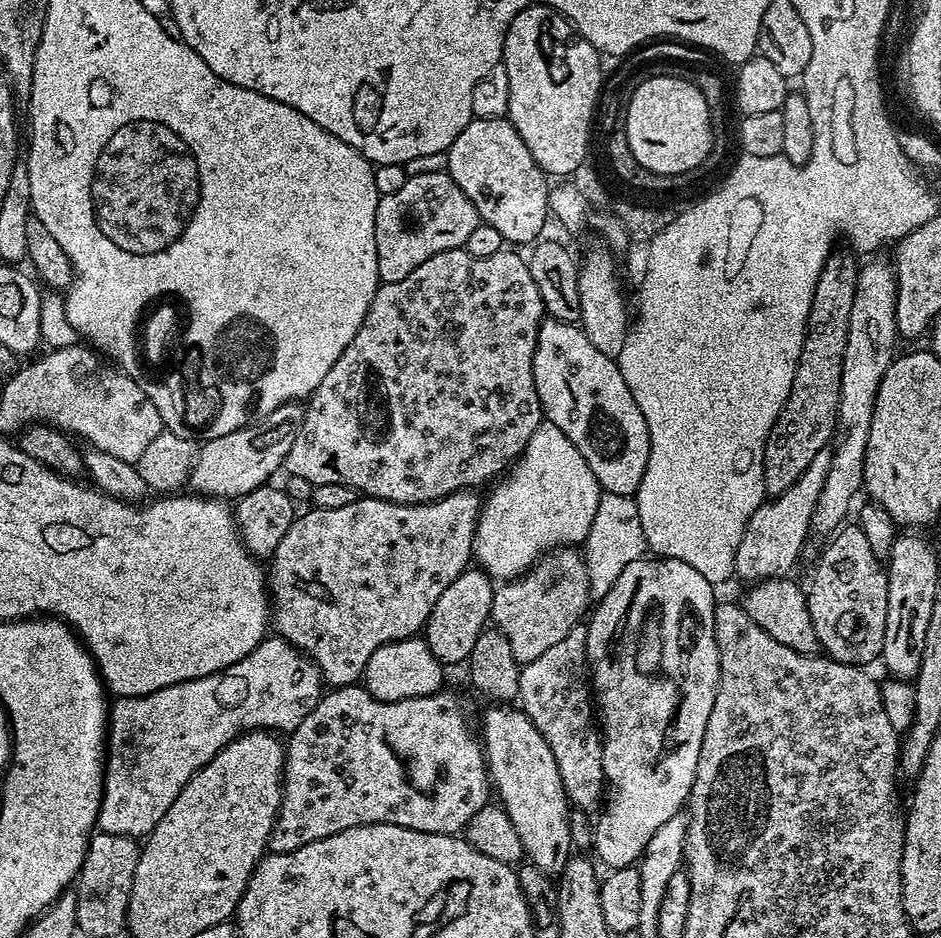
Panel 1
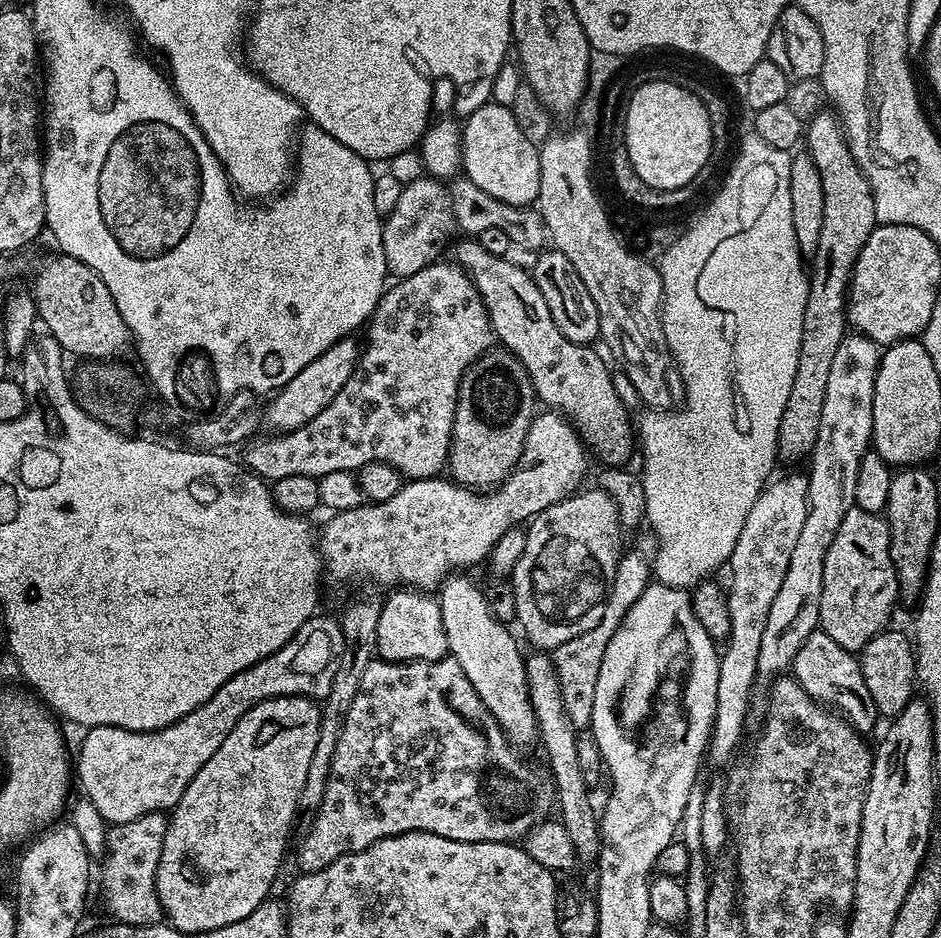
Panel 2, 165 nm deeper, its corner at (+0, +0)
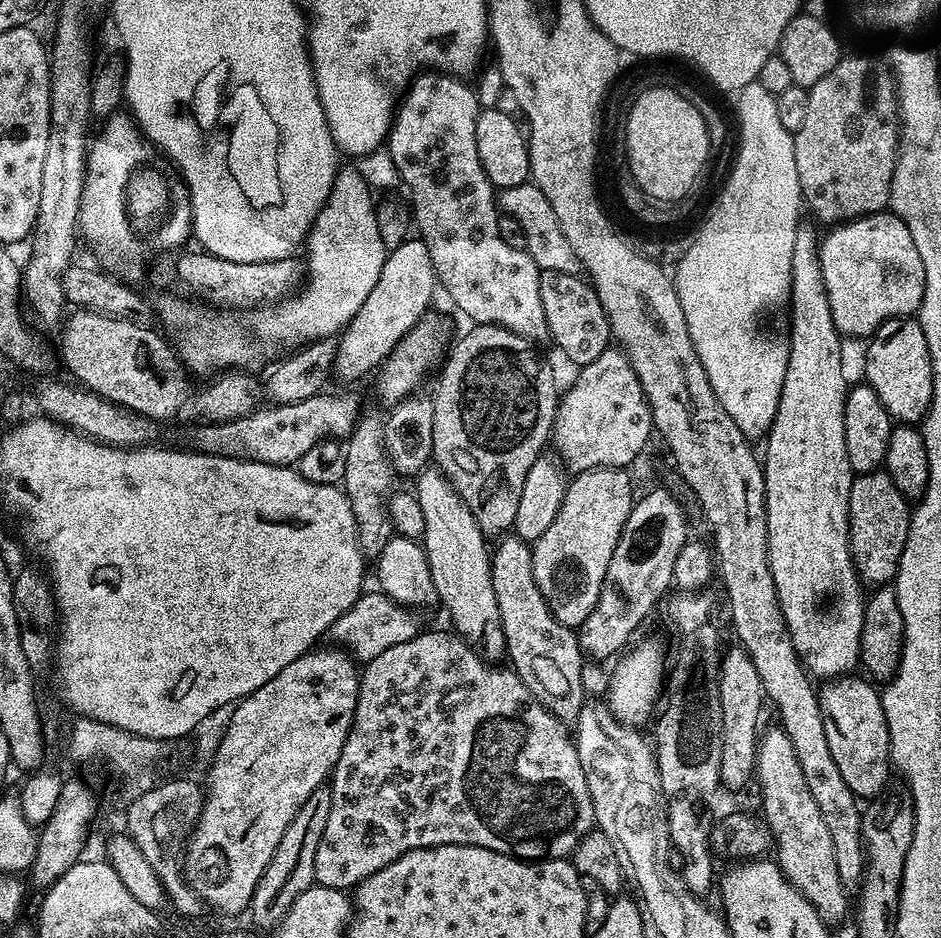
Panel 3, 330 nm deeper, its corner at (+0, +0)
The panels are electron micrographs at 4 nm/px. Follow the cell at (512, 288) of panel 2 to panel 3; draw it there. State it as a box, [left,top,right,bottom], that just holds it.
[386,70,549,342]

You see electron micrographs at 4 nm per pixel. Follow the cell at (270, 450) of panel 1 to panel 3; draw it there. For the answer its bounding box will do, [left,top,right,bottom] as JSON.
[335,238,438,380]

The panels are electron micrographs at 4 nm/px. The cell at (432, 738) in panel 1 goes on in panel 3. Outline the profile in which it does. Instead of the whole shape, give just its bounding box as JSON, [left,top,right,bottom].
[312,631,596,889]

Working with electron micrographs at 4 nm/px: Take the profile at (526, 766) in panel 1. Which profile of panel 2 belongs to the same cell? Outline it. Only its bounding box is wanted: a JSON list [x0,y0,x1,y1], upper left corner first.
[438,574,538,746]

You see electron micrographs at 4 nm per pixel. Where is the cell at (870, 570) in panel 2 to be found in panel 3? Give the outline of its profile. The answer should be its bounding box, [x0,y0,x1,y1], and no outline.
[848,471,910,586]

